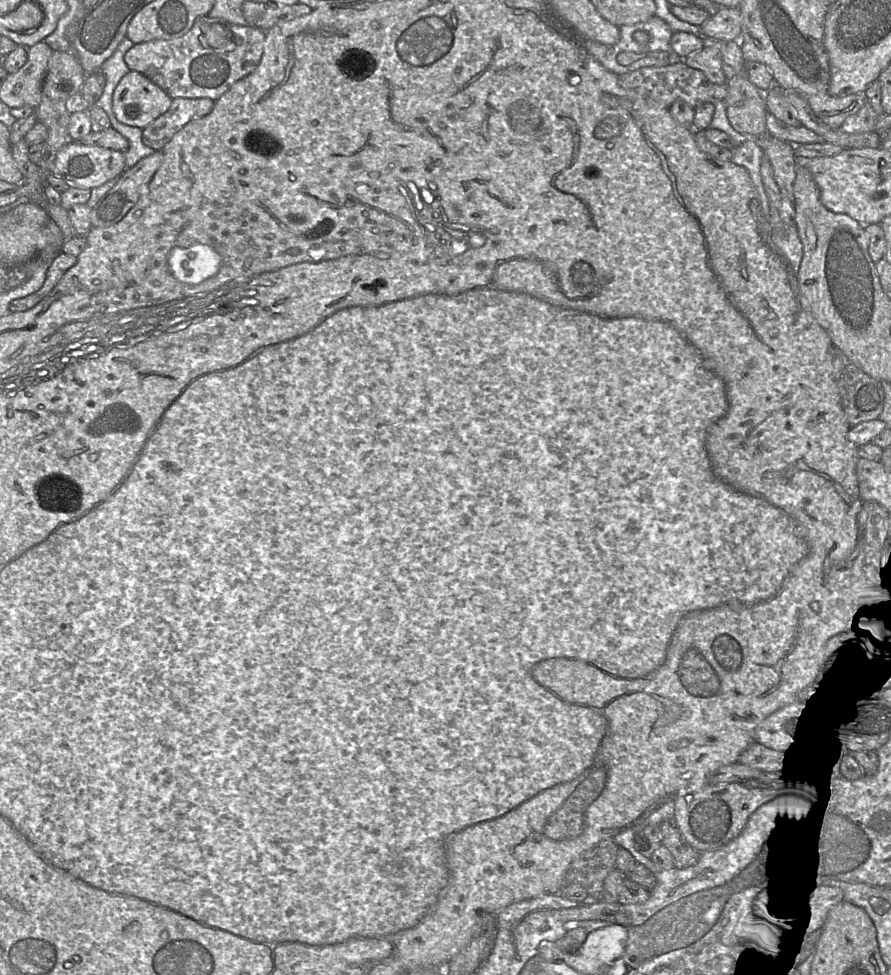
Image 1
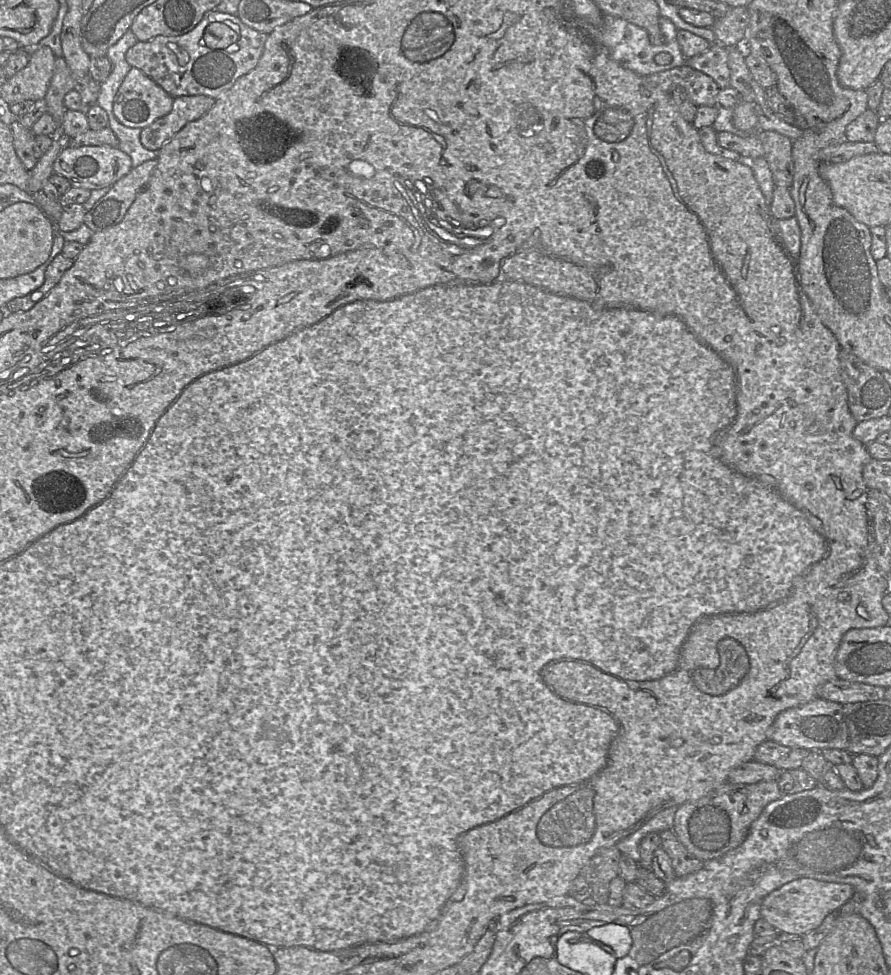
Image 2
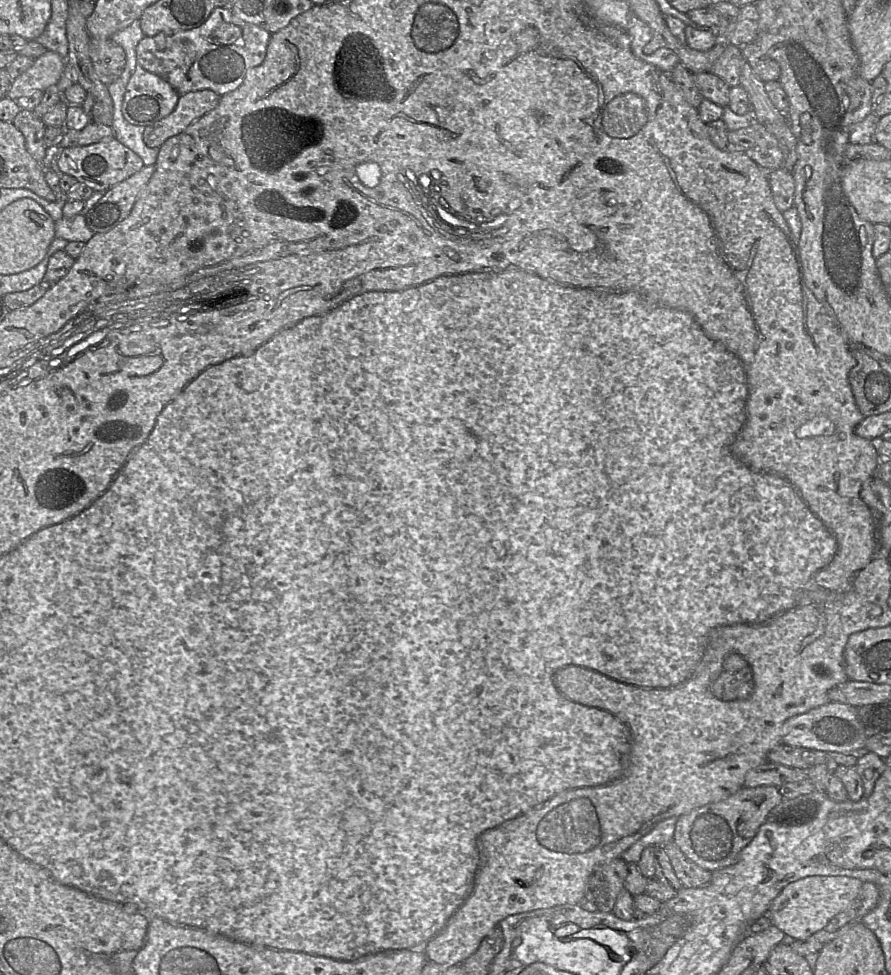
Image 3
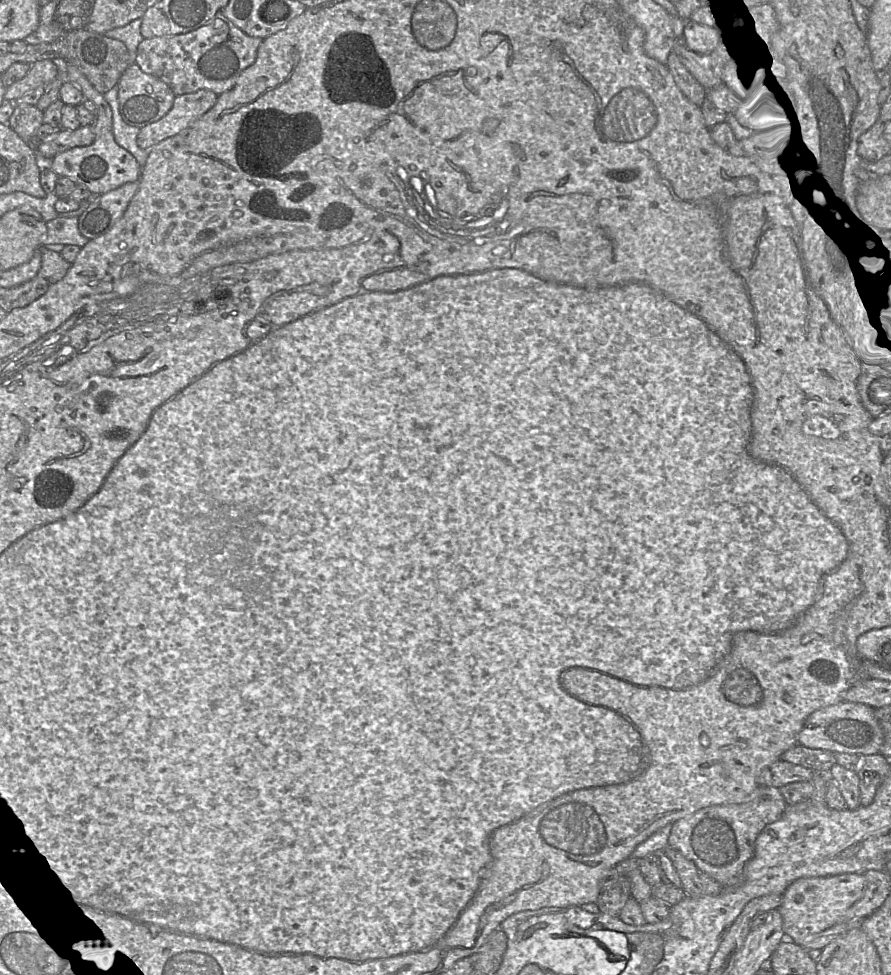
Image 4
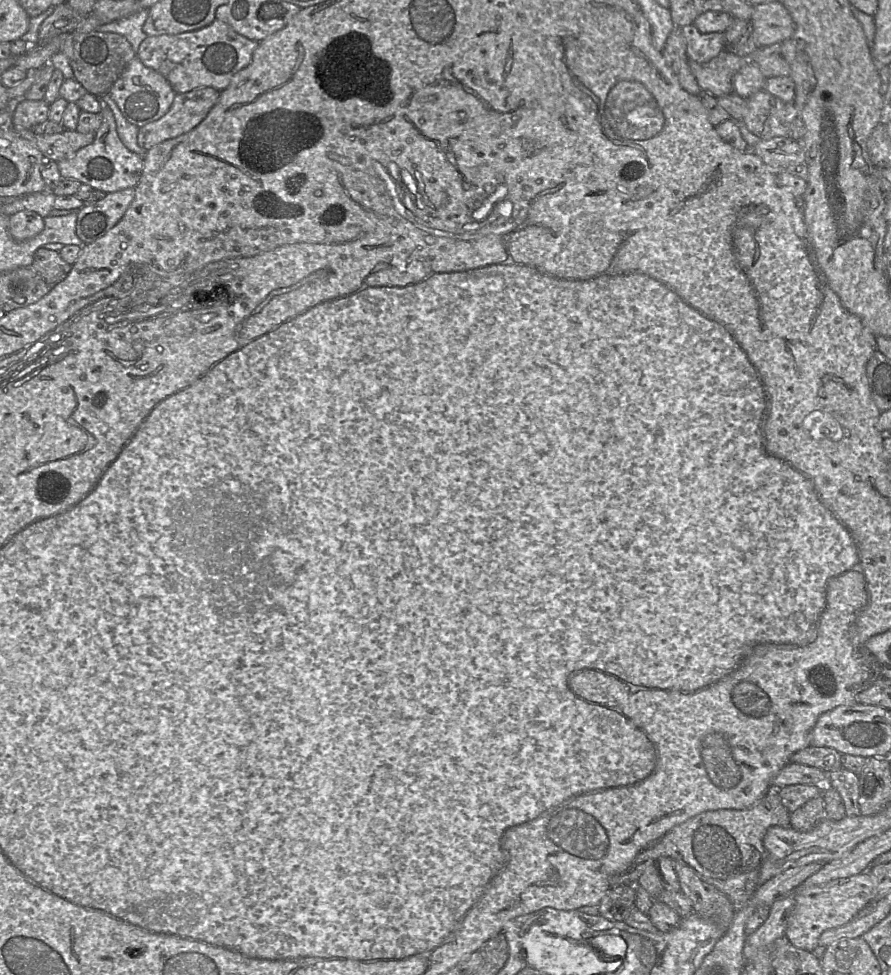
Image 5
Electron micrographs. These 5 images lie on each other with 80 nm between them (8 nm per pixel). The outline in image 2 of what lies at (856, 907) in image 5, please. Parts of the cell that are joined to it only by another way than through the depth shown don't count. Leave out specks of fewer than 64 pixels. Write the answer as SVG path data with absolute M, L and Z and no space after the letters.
M800 878L768 894L763 899L760 914L778 932L803 936L819 927L830 913L842 907L854 893L854 888L849 884Z

